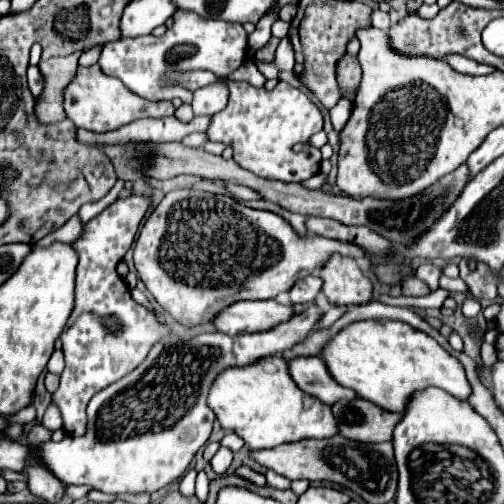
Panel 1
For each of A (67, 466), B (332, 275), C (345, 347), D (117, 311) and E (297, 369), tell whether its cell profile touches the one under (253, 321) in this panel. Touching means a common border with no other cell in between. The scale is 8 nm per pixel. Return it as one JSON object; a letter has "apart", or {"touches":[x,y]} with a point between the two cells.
{"A":{"touches":[252,332]},"B":"apart","C":"apart","D":"apart","E":"apart"}

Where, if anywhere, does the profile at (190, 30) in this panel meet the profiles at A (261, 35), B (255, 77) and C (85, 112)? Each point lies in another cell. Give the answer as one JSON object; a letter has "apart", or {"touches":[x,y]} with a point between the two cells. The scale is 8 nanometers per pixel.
{"A":{"touches":[246,44]},"B":{"touches":[238,67]},"C":{"touches":[128,88]}}

